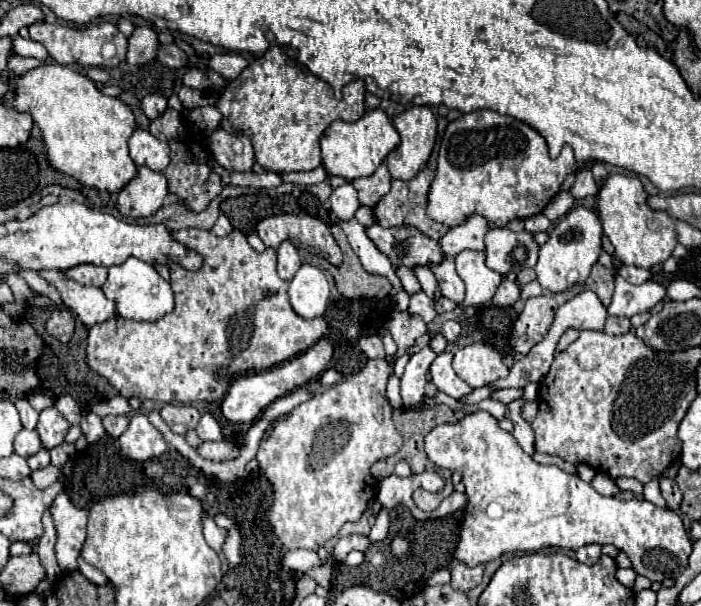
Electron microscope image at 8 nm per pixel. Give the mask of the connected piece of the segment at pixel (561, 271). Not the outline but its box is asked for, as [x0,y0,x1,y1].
[535,206,603,292]

